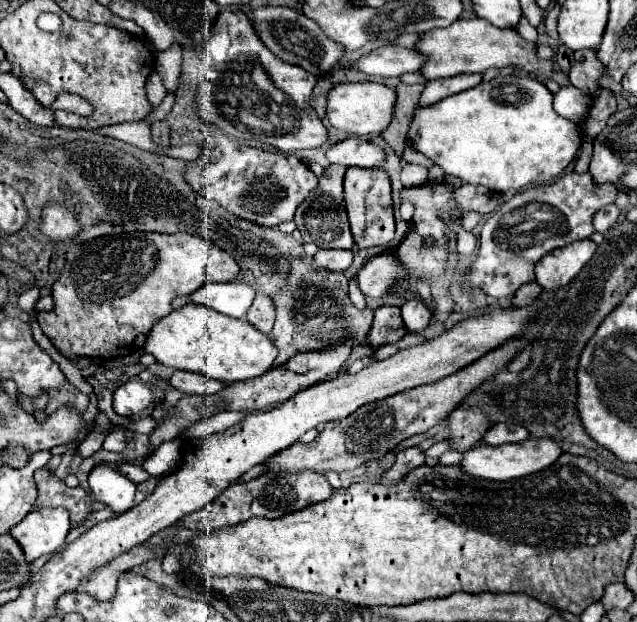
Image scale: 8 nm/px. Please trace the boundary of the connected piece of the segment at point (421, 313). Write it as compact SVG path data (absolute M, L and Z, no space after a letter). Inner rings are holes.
M410 298L402 306L402 320L408 330L422 330L430 322L430 310L420 298Z

